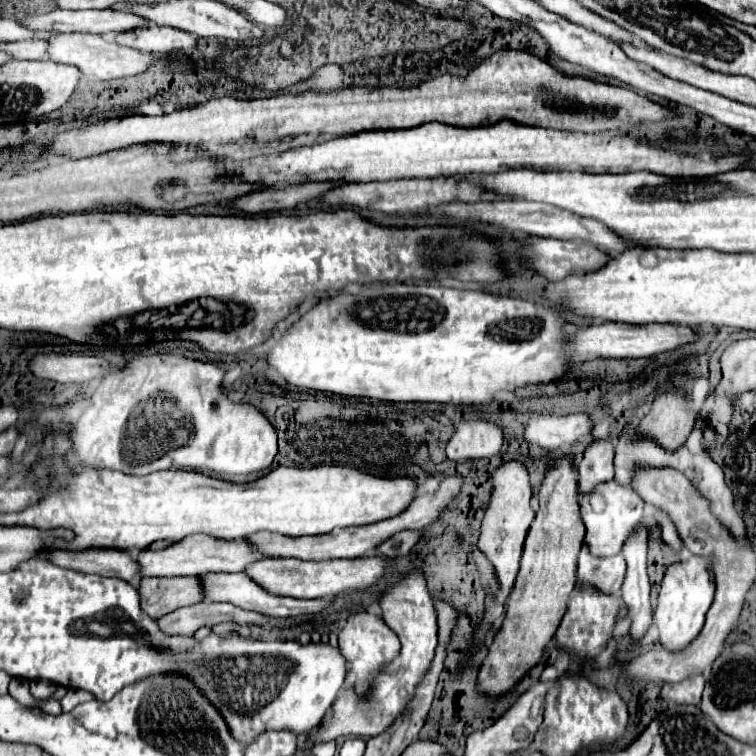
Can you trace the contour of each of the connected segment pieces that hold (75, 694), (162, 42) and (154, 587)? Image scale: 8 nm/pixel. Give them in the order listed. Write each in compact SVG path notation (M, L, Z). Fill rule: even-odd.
M69 689L67 695L61 699L61 707L63 711L71 711L75 705L79 703L85 703L85 701L91 701L93 695L89 695L89 691L81 691L81 689Z
M137 27L133 31L123 31L115 35L115 43L125 47L145 51L145 53L175 53L191 51L197 45L197 39L189 33L183 33L173 27Z
M145 577L139 583L139 593L143 611L153 619L205 599L197 577Z

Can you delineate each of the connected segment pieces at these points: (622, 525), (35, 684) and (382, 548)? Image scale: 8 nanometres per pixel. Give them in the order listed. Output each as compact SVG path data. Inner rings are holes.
M615 481L599 485L593 493L583 495L581 501L581 521L585 525L585 537L583 543L593 551L593 555L609 557L621 553L625 539L629 537L629 531L637 527L637 523L643 519L643 499L629 487L621 487Z
M31 681L29 687L31 687L31 695L47 695L47 697L57 689L53 683L45 683L45 681Z
M399 531L397 535L385 539L383 543L377 545L377 553L381 557L387 557L387 559L397 559L399 555L407 553L411 545L415 545L419 539L419 533L417 531Z

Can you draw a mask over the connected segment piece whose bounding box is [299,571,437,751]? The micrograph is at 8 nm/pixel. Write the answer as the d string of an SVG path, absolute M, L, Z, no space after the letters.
M409 571L395 585L387 587L379 597L379 605L383 609L385 623L399 635L401 649L397 659L393 659L393 663L387 663L385 667L381 667L381 671L377 671L377 675L373 677L373 691L369 691L369 699L357 699L353 685L345 685L333 705L331 717L323 719L323 723L317 727L315 733L307 733L299 749L309 751L317 743L333 741L341 735L361 735L361 737L379 735L407 707L409 699L413 697L415 685L421 681L423 673L431 665L437 647L437 613L423 571Z

